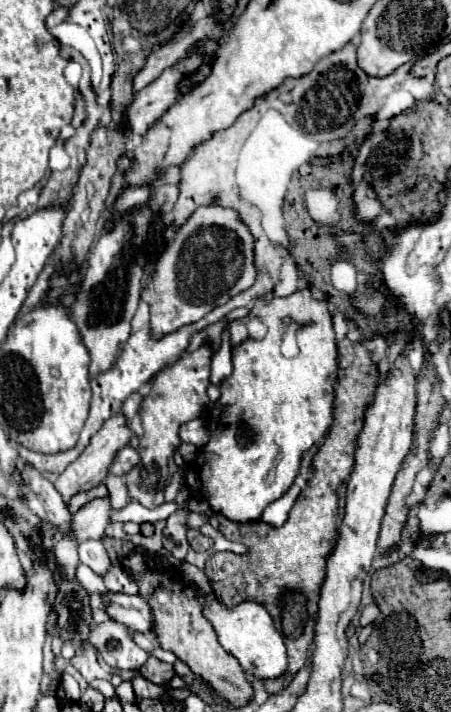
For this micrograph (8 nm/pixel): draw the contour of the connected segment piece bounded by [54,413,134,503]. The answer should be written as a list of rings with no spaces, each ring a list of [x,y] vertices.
[[[116,413],[108,421],[104,421],[104,427],[92,437],[92,443],[84,449],[84,453],[80,455],[80,459],[76,459],[76,463],[70,463],[66,467],[66,471],[54,481],[54,487],[60,491],[60,495],[64,497],[64,501],[68,503],[68,499],[72,495],[76,495],[78,491],[82,491],[82,489],[92,489],[92,487],[104,483],[104,479],[108,475],[108,469],[110,469],[116,453],[120,449],[128,447],[132,437],[134,437],[134,433],[132,433],[132,427],[126,423],[124,413]]]

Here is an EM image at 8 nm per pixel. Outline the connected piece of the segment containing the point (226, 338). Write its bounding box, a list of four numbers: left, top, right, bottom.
[210,329,232,385]

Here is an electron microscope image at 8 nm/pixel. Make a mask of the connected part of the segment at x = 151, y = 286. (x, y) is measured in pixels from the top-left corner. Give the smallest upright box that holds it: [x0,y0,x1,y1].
[142,203,254,341]

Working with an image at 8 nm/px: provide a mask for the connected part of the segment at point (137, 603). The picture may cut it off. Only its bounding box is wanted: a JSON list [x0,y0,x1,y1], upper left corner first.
[104,593,154,633]

